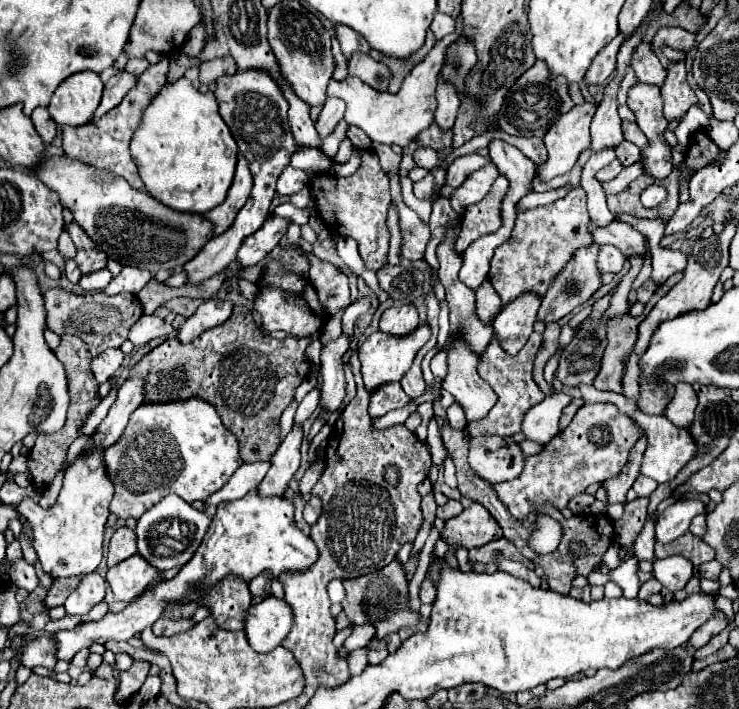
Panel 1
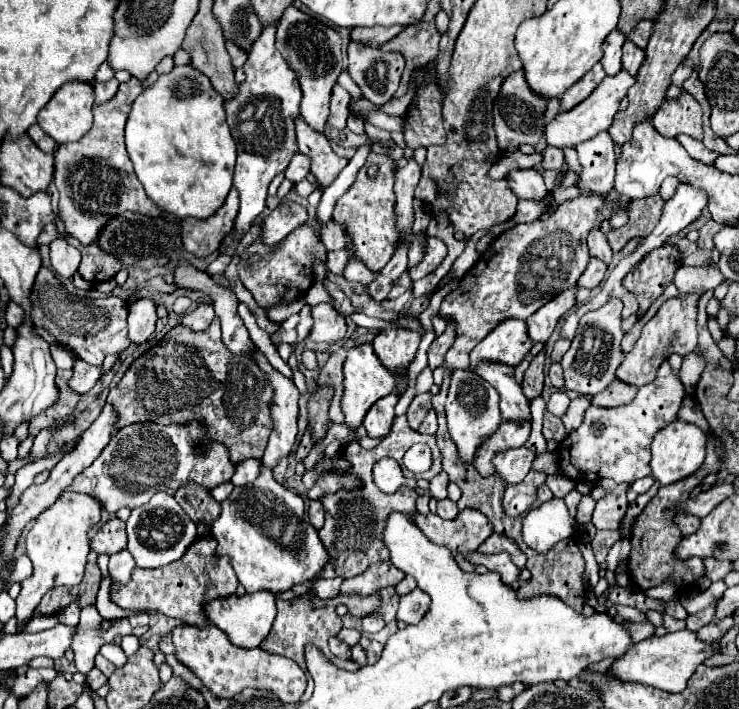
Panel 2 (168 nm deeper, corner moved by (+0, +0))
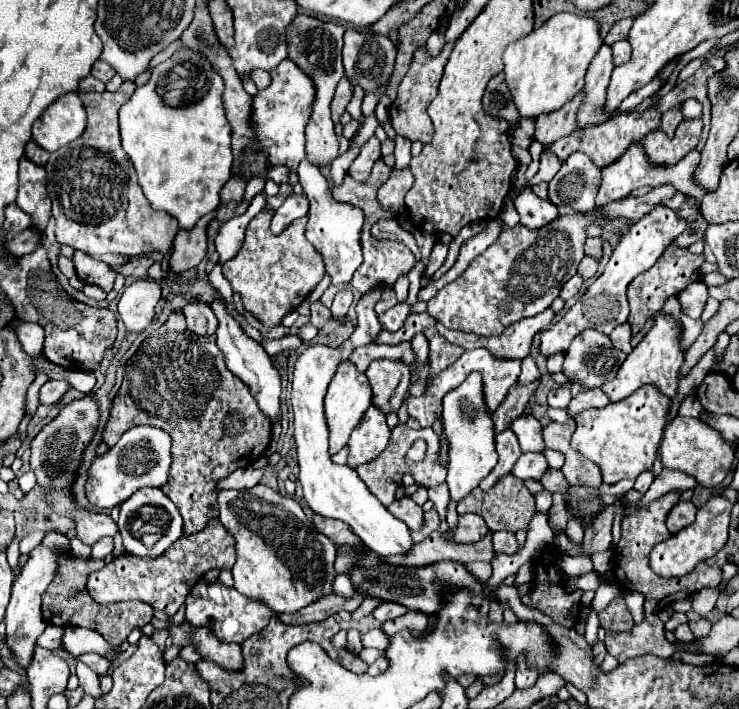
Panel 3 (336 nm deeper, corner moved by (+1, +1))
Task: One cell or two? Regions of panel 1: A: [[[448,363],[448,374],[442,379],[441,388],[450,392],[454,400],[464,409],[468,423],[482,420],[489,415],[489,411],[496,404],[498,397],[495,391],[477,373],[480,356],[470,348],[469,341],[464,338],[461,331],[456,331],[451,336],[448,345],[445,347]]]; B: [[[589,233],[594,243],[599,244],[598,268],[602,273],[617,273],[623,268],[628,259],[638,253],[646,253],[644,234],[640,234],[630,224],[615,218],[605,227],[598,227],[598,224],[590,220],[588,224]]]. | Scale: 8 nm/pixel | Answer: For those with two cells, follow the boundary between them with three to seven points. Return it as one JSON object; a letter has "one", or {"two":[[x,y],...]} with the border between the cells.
{"A":"one","B":{"two":[[601,246],[603,244],[611,244],[628,258]]}}

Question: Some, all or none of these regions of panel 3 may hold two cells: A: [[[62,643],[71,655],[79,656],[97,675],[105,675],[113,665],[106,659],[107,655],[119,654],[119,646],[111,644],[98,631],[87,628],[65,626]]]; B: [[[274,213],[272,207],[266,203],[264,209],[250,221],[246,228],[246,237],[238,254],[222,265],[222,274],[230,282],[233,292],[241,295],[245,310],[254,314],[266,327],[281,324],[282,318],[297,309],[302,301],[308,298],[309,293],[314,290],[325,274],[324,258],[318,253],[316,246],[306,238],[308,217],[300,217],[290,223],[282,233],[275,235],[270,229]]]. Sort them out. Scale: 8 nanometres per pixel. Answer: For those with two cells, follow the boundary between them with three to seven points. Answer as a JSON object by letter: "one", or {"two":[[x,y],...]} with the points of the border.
{"A":{"two":[[79,656],[85,652],[92,651],[105,657]]},"B":"one"}

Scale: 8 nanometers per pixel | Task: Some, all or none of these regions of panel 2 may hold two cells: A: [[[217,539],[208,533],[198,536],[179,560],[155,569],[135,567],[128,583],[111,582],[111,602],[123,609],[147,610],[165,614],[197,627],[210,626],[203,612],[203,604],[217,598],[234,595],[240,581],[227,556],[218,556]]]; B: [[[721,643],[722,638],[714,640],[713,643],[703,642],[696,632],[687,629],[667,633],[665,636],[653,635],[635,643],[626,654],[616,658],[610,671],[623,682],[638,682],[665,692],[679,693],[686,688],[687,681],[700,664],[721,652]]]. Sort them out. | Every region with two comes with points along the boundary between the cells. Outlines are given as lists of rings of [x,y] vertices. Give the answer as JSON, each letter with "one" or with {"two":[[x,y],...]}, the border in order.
{"A":"one","B":"one"}

